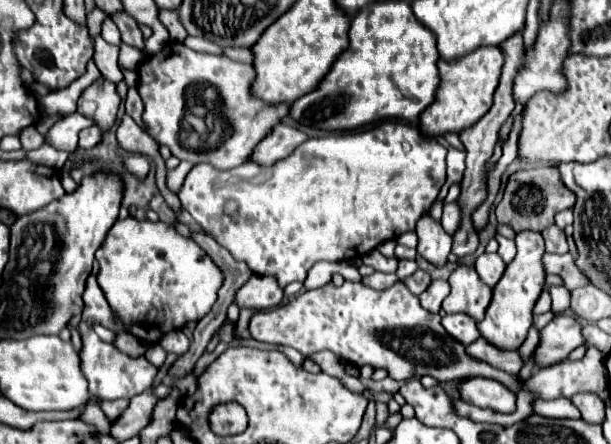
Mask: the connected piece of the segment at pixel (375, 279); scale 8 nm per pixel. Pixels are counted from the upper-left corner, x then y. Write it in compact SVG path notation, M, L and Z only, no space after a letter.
M374 272L370 276L362 278L362 283L371 288L381 288L381 290L393 286L393 282L397 282L397 276L395 274L388 274L382 272Z

